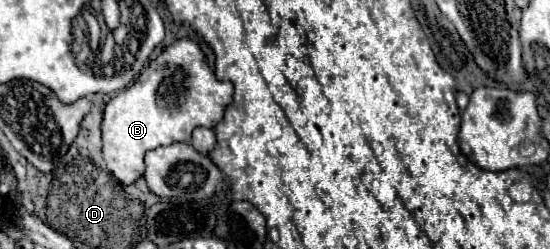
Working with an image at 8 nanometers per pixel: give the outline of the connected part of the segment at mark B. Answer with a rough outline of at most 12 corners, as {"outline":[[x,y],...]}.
{"outline":[[201,47],[163,49],[103,115],[123,183],[157,145],[213,129],[233,99]]}

